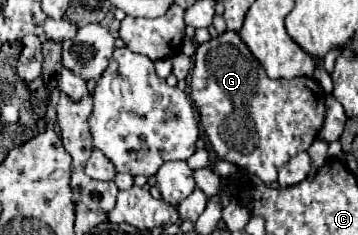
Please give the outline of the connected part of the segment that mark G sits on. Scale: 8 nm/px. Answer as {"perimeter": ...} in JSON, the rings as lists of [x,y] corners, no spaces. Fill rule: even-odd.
{"perimeter":[[[227,30],[217,38],[211,38],[209,42],[197,46],[189,88],[191,100],[199,112],[201,128],[217,156],[255,174],[265,184],[277,180],[277,172],[281,170],[281,166],[285,166],[291,156],[297,156],[299,148],[301,152],[305,152],[311,146],[311,142],[319,136],[325,120],[325,92],[315,78],[269,78],[261,62],[251,54],[247,44],[233,30]]]}

